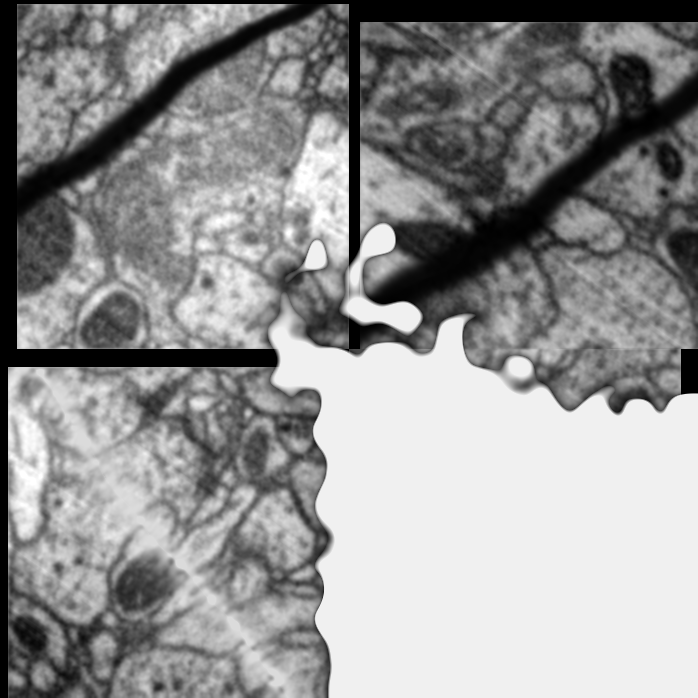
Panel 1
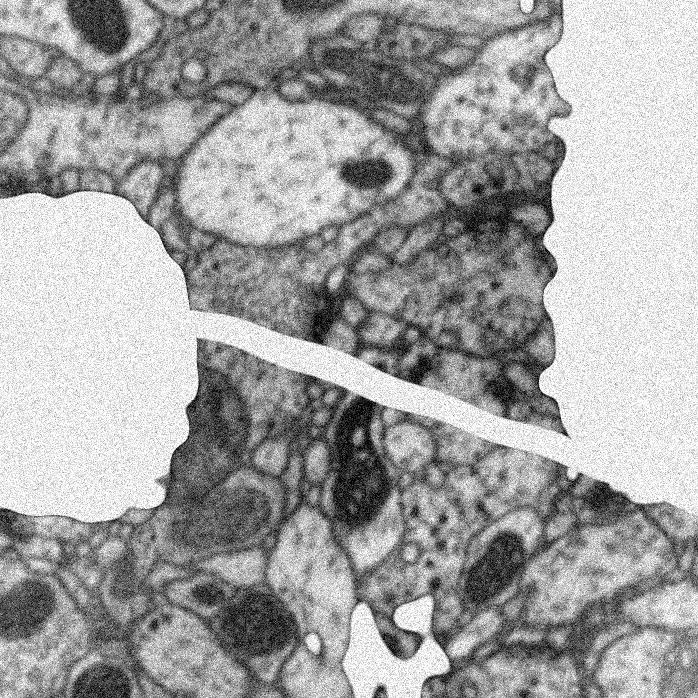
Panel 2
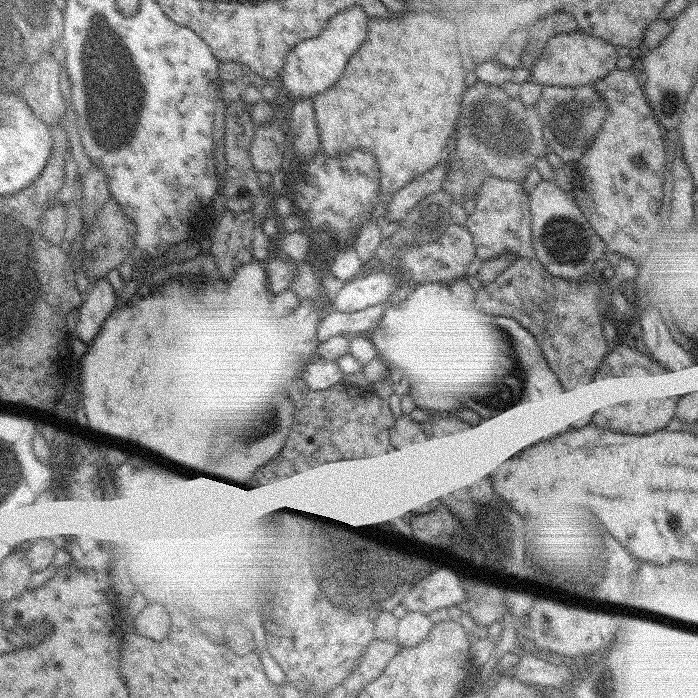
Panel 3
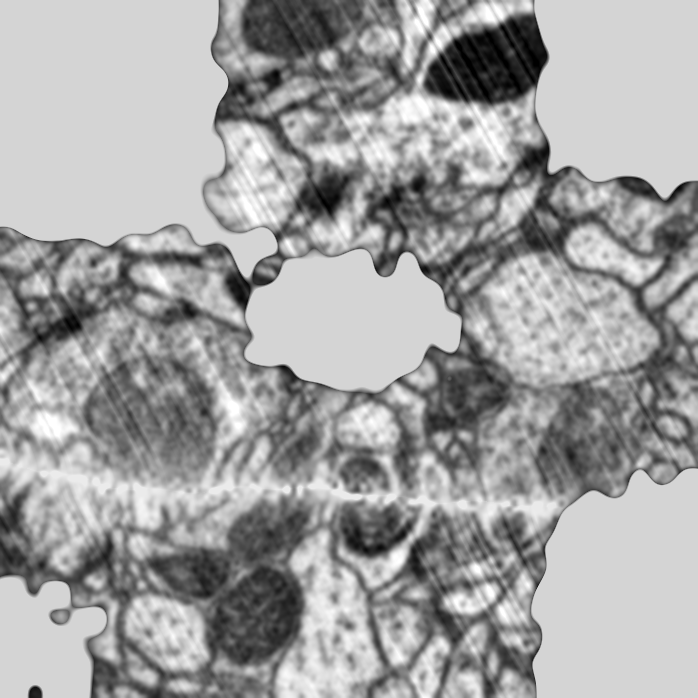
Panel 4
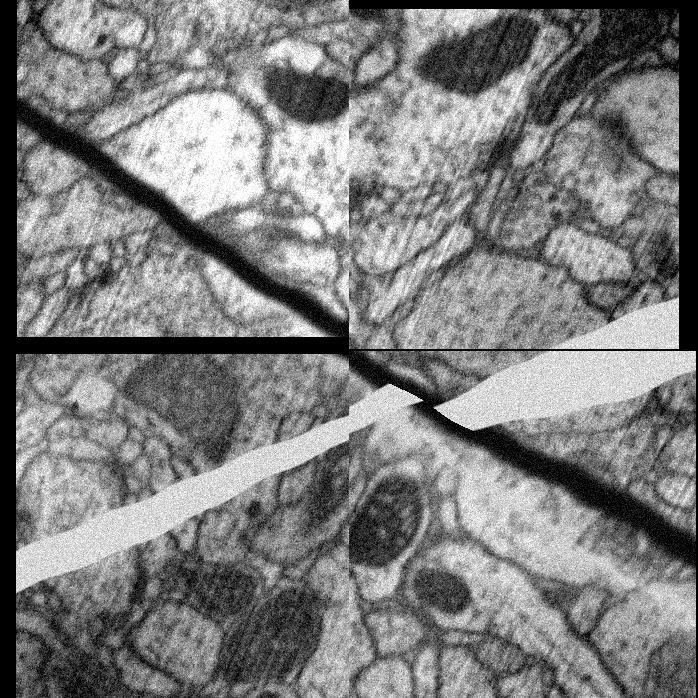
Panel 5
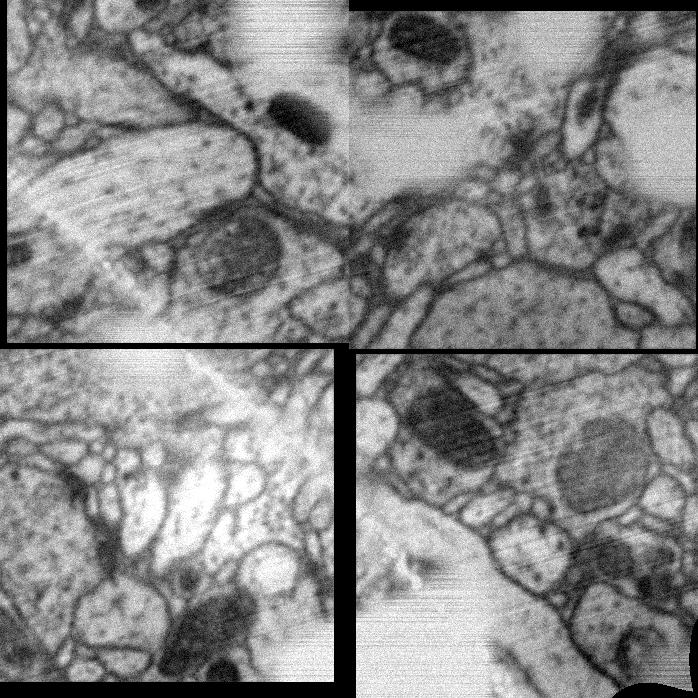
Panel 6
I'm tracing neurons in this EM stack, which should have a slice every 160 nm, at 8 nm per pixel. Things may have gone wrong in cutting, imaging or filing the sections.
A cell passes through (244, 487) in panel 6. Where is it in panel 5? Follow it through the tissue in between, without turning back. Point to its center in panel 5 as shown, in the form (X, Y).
(295, 486)

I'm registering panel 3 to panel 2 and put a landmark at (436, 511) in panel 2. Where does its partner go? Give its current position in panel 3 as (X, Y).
(508, 289)

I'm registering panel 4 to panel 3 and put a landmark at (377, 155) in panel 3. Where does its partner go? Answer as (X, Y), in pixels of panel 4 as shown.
(521, 327)

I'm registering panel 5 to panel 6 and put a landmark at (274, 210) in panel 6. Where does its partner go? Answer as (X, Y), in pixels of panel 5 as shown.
(259, 194)

